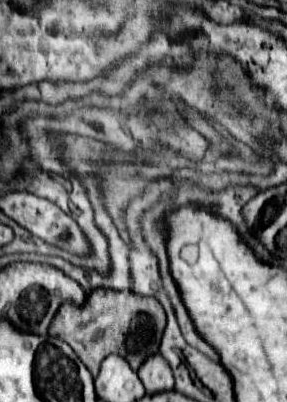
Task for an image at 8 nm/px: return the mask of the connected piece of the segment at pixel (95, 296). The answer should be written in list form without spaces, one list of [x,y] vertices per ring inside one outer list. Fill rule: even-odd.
[[[96,288],[86,296],[82,306],[64,302],[52,318],[48,334],[66,340],[92,376],[96,376],[100,362],[108,354],[120,354],[126,358],[130,352],[134,352],[134,346],[144,346],[144,358],[156,354],[164,326],[166,314],[154,296],[140,296],[130,290]]]

